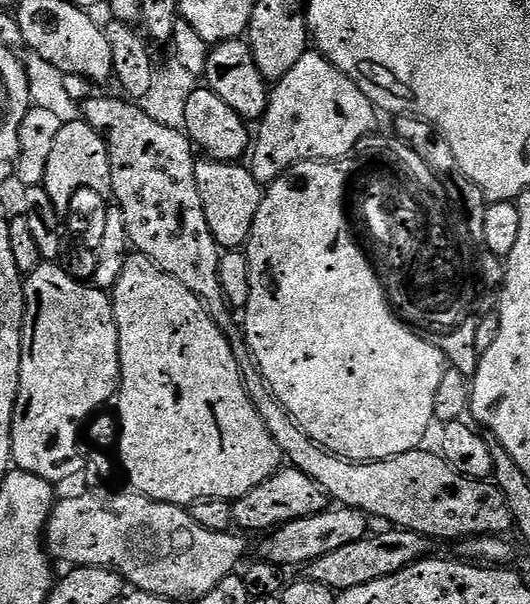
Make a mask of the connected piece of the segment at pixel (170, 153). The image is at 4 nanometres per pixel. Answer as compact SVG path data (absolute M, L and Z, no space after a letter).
M93 96L86 99L82 104L82 110L84 110L82 118L83 121L91 124L108 143L108 155L112 161L110 194L117 198L113 199L124 214L128 239L139 253L154 260L154 264L158 264L167 274L174 276L182 284L186 284L186 288L190 288L190 292L198 295L204 301L204 305L208 307L208 313L212 315L212 319L226 331L229 340L232 341L236 359L244 377L244 387L252 403L258 408L258 414L270 428L270 434L274 436L285 459L295 469L306 472L306 476L310 476L310 480L317 482L333 503L362 510L373 519L385 518L388 524L401 530L413 530L419 534L425 534L433 540L439 540L439 538L463 540L479 538L482 534L507 535L509 533L507 530L512 530L514 526L512 509L507 497L495 481L466 476L454 469L443 454L439 452L431 454L427 448L402 452L402 456L390 456L386 460L352 462L349 458L340 458L337 454L330 453L325 446L320 446L298 425L294 416L290 416L290 412L278 400L278 396L272 391L264 374L256 365L256 360L252 357L251 350L248 349L248 343L244 340L237 319L236 322L232 319L233 311L226 308L219 276L222 249L211 234L202 196L199 195L198 184L195 182L195 166L198 158L197 155L192 155L192 150L194 151L192 139L184 130L168 128L165 124L151 119L135 101L120 98Z

